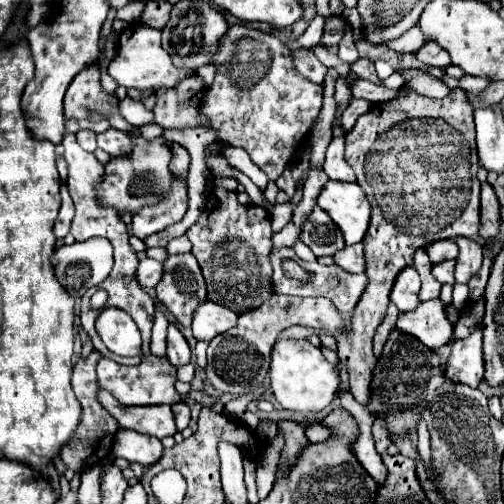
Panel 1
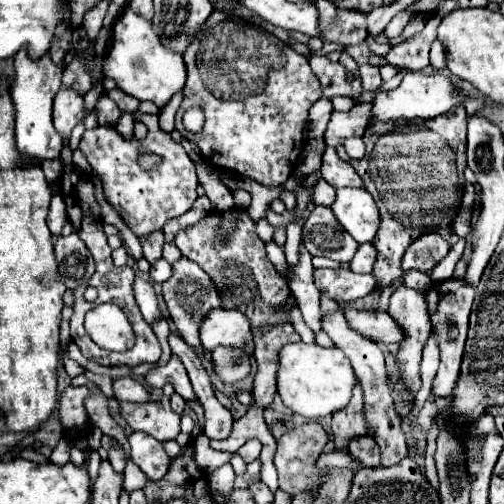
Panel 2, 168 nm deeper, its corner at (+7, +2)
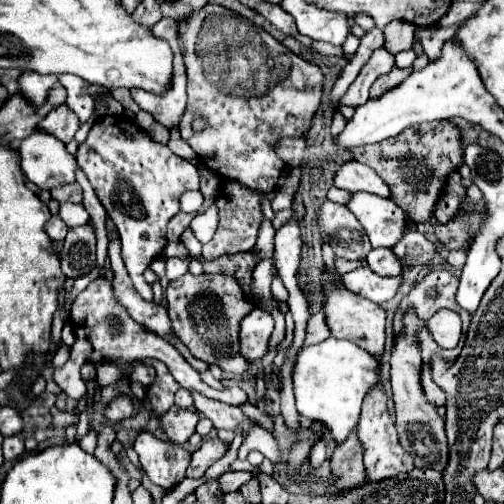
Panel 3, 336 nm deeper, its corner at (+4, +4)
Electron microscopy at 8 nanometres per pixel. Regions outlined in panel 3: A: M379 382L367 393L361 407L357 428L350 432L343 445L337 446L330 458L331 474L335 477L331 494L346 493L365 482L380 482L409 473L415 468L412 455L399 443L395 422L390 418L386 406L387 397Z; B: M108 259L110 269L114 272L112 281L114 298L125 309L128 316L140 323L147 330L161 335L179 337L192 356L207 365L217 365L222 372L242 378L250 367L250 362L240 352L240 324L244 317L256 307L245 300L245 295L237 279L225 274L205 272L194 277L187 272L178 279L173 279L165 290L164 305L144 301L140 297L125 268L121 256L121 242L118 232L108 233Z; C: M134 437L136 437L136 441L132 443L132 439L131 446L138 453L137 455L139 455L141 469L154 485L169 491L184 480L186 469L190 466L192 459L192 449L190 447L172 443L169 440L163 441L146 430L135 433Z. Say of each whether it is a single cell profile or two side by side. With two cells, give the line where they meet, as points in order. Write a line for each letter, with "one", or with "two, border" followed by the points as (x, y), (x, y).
A: two, border (356, 429), (362, 455), (367, 481)
B: two, border (164, 305), (169, 318), (169, 325), (174, 335)
C: one

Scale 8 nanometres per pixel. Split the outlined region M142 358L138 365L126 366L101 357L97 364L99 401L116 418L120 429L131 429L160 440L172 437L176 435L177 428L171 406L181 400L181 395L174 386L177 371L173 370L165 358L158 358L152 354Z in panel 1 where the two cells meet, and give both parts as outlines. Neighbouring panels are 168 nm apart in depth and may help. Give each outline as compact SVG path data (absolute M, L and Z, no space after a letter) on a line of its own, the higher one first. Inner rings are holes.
M152 354L142 356L143 360L135 366L118 364L112 359L100 358L97 364L97 377L100 388L112 393L119 403L126 406L173 405L180 402L181 395L174 384L177 371L165 358Z
M100 388L99 401L116 418L119 428L131 429L144 435L162 438L176 435L177 428L171 405L126 406L112 393Z

